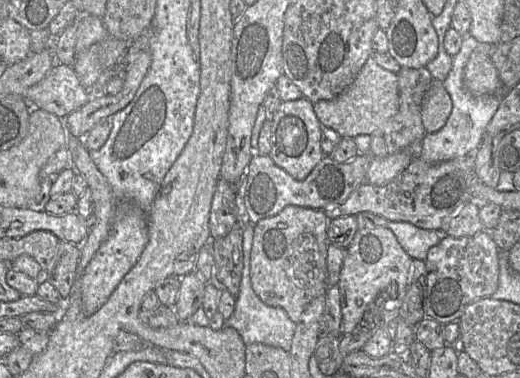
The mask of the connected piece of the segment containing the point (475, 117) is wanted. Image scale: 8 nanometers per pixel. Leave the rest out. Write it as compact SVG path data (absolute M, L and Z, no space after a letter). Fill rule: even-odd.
M470 33L464 36L460 51L453 57L452 69L446 80L443 81L444 87L452 99L452 112L443 128L437 132L425 135L416 156L429 163L439 163L474 155L475 151L480 147L486 136L486 128L499 108L502 95L500 93L479 96L472 94L464 83L464 69L476 48L488 49L488 54L491 56L493 47L493 44L481 44Z

